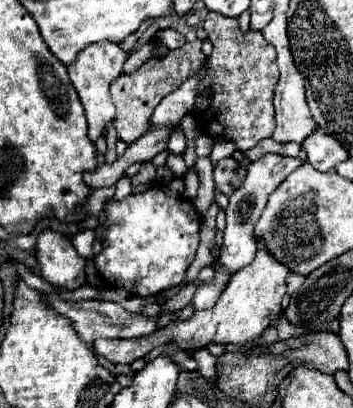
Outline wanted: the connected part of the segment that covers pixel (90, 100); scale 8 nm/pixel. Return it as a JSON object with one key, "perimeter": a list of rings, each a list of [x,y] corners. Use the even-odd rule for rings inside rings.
{"perimeter":[[[101,42],[101,44],[91,44],[87,46],[83,52],[79,52],[79,56],[67,66],[69,78],[81,98],[81,104],[85,108],[85,116],[89,122],[89,140],[97,142],[97,138],[103,136],[105,126],[115,118],[115,106],[111,102],[111,94],[109,94],[109,84],[113,78],[117,78],[121,74],[123,62],[127,60],[127,52],[123,52],[119,48],[119,44],[111,44],[111,42]]]}

